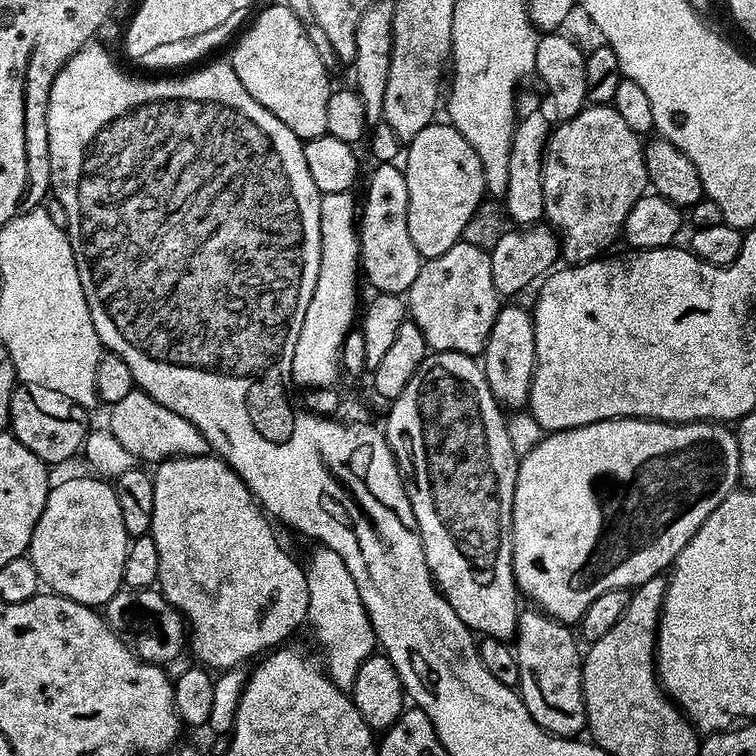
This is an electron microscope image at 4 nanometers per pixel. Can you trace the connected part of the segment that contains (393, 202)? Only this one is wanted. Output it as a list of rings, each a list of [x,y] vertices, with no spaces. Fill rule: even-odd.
[[[399,163],[376,164],[372,177],[368,180],[368,193],[362,196],[362,211],[358,216],[358,231],[360,233],[360,267],[362,276],[373,284],[376,292],[407,293],[411,283],[418,276],[422,258],[418,250],[414,250],[414,242],[410,239],[408,225],[408,191],[404,169]]]

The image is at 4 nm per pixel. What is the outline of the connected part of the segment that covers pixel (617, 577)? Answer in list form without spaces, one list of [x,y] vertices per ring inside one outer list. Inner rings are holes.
[[[599,420],[586,426],[578,426],[561,432],[544,435],[524,456],[519,457],[514,486],[514,506],[512,507],[512,573],[521,597],[529,596],[531,603],[546,615],[569,626],[581,623],[594,598],[606,594],[606,590],[627,588],[635,590],[650,578],[661,575],[673,567],[676,555],[698,534],[702,522],[718,510],[718,506],[737,487],[740,478],[740,451],[735,431],[720,422],[697,422],[695,424],[668,424],[665,420]]]

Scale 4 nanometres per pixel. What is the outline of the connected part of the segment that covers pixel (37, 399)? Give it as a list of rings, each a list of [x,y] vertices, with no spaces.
[[[17,383],[14,398],[10,398],[10,431],[38,459],[49,466],[64,464],[72,455],[79,453],[88,438],[89,413],[78,402],[49,390],[46,386]]]

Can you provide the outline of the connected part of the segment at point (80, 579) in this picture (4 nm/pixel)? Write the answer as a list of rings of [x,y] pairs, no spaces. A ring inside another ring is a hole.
[[[87,475],[49,487],[42,518],[34,526],[26,555],[34,562],[45,589],[79,604],[103,606],[124,588],[130,537],[122,526],[122,506],[118,506],[115,487],[107,479]]]

